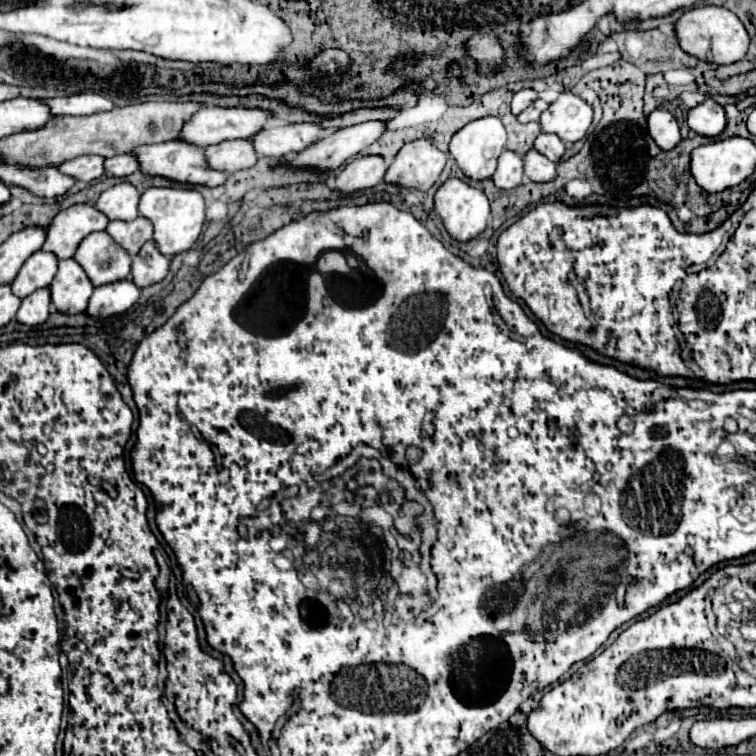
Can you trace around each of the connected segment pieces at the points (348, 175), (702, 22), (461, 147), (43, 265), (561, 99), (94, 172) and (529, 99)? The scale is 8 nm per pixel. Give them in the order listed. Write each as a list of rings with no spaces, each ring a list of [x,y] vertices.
[[[380,154],[356,158],[338,176],[336,190],[350,194],[350,192],[356,192],[356,190],[372,188],[378,182],[382,182],[386,170],[388,170],[388,160]]]
[[[700,6],[700,8],[692,8],[684,12],[678,18],[674,32],[676,32],[680,48],[686,54],[696,56],[704,62],[714,62],[714,64],[732,64],[742,60],[750,44],[748,32],[738,20],[738,16],[724,6]]]
[[[496,116],[468,122],[450,140],[450,154],[472,180],[490,178],[496,170],[496,158],[504,148],[506,130]]]
[[[44,250],[34,252],[34,254],[22,264],[18,276],[16,276],[14,282],[12,282],[14,294],[18,294],[18,298],[26,298],[26,296],[32,294],[34,290],[50,286],[54,274],[56,274],[56,264],[58,264],[56,254],[44,252]]]
[[[562,92],[540,118],[544,132],[556,134],[564,142],[578,142],[584,138],[592,122],[592,106],[572,92]]]
[[[78,156],[74,160],[68,160],[64,164],[58,166],[64,174],[76,178],[76,180],[82,180],[82,182],[90,182],[90,180],[96,180],[104,174],[104,158],[102,156]]]
[[[522,88],[522,90],[516,92],[514,98],[512,98],[512,114],[518,116],[524,108],[528,108],[530,104],[534,104],[536,100],[538,100],[536,90],[532,90],[532,88]]]

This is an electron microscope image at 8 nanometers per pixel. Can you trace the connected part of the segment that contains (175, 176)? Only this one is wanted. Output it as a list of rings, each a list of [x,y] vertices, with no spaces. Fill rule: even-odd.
[[[170,140],[170,142],[150,144],[150,146],[138,146],[138,150],[134,150],[134,154],[138,154],[138,160],[142,162],[142,170],[146,170],[146,174],[162,174],[164,178],[170,178],[176,182],[202,184],[202,186],[210,186],[210,188],[222,186],[228,180],[228,172],[214,170],[208,166],[202,146],[190,144],[184,140]]]

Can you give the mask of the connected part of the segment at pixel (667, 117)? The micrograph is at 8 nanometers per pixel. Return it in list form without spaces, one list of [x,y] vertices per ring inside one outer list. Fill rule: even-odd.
[[[656,108],[654,112],[650,112],[648,132],[662,150],[672,150],[682,140],[676,118],[668,110],[662,110],[662,108]]]

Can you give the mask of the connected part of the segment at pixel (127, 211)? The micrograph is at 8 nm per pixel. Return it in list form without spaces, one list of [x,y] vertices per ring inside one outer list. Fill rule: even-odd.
[[[120,182],[106,192],[96,202],[96,208],[102,210],[110,220],[134,220],[138,218],[140,190],[130,182]]]

